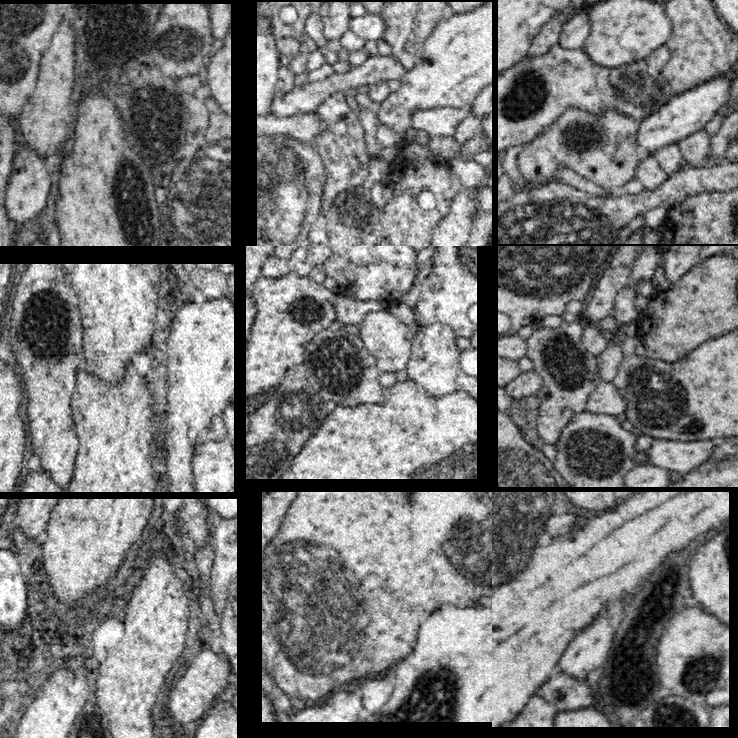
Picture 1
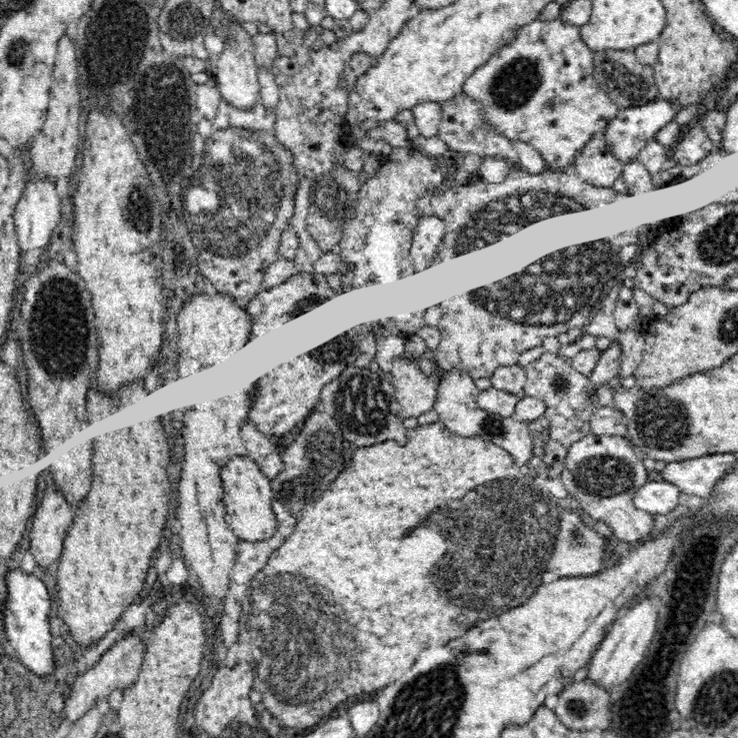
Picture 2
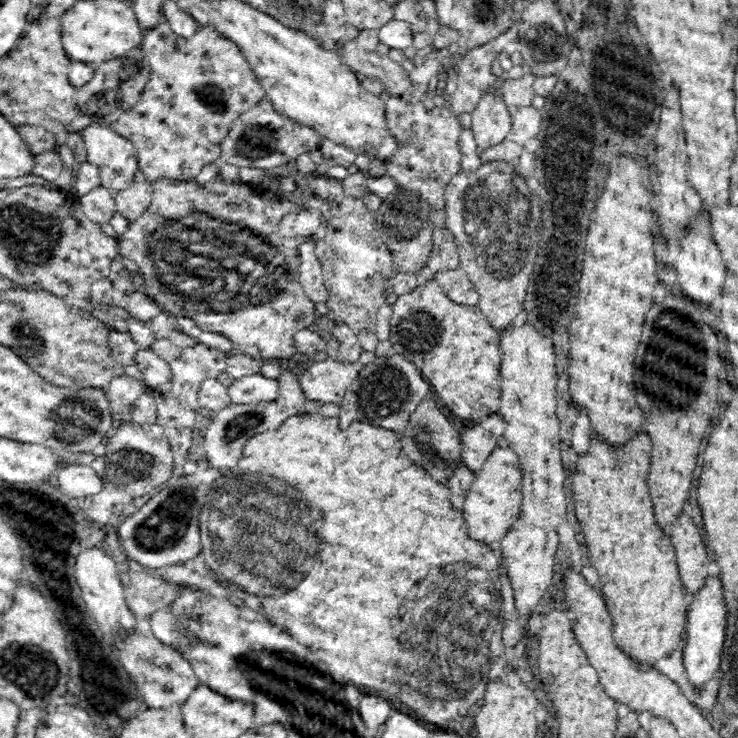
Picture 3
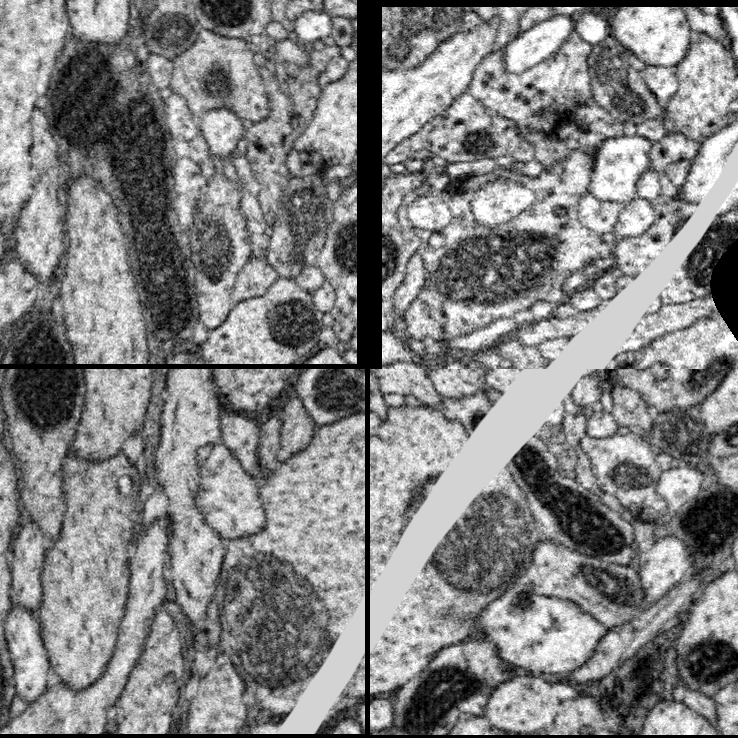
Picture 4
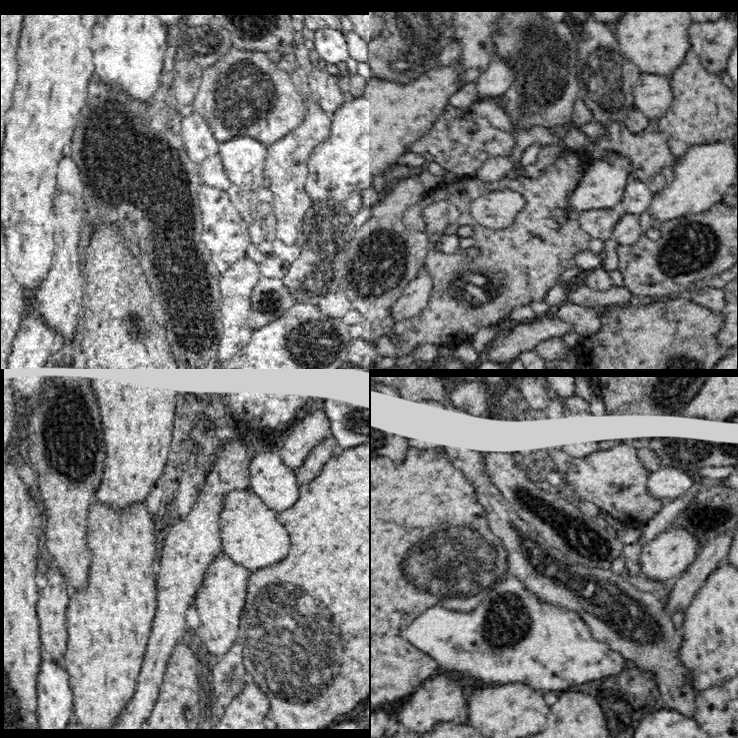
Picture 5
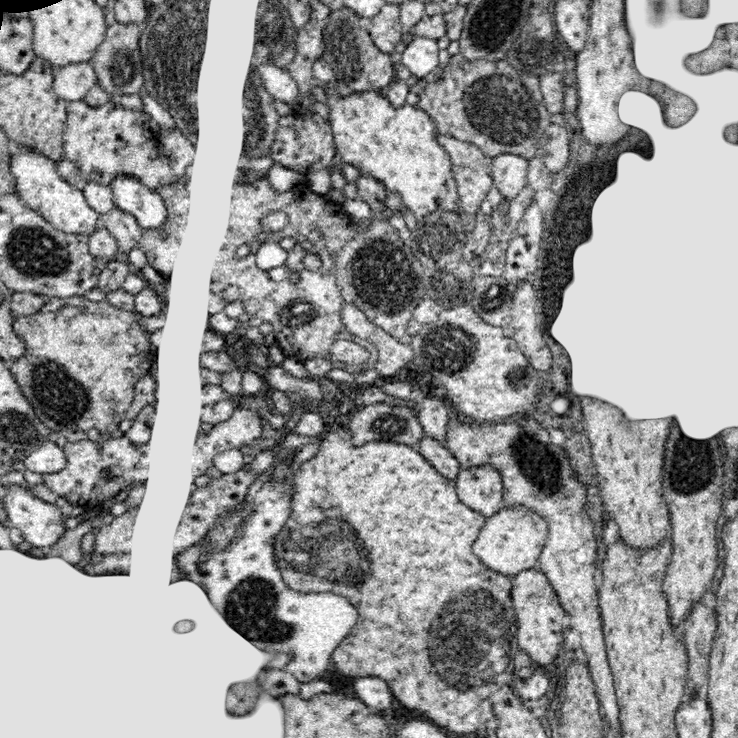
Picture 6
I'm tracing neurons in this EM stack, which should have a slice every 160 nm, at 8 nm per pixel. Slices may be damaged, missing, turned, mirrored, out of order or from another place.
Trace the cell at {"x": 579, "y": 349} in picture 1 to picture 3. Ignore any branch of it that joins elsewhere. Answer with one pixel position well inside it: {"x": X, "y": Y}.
{"x": 176, "y": 402}

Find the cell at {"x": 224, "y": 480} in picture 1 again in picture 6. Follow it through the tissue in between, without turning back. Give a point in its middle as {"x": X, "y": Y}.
{"x": 509, "y": 543}

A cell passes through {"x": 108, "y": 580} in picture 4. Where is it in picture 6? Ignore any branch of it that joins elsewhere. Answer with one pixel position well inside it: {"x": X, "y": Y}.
{"x": 647, "y": 657}

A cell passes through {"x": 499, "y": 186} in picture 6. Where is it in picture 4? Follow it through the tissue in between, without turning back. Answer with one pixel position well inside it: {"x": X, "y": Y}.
{"x": 223, "y": 128}

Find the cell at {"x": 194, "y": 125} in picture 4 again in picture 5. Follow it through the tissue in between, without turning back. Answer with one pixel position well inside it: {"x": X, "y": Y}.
{"x": 197, "y": 135}

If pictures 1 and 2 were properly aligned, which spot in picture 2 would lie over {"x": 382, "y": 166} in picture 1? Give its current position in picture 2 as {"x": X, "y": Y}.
{"x": 364, "y": 147}

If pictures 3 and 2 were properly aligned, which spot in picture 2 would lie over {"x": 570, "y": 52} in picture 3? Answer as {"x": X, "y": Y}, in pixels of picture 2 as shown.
{"x": 159, "y": 34}

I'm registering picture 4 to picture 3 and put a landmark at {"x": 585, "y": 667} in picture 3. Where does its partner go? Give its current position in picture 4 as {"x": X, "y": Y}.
{"x": 136, "y": 655}

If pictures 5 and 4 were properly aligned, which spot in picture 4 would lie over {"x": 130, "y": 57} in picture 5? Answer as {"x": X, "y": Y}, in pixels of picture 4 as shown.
{"x": 102, "y": 44}

